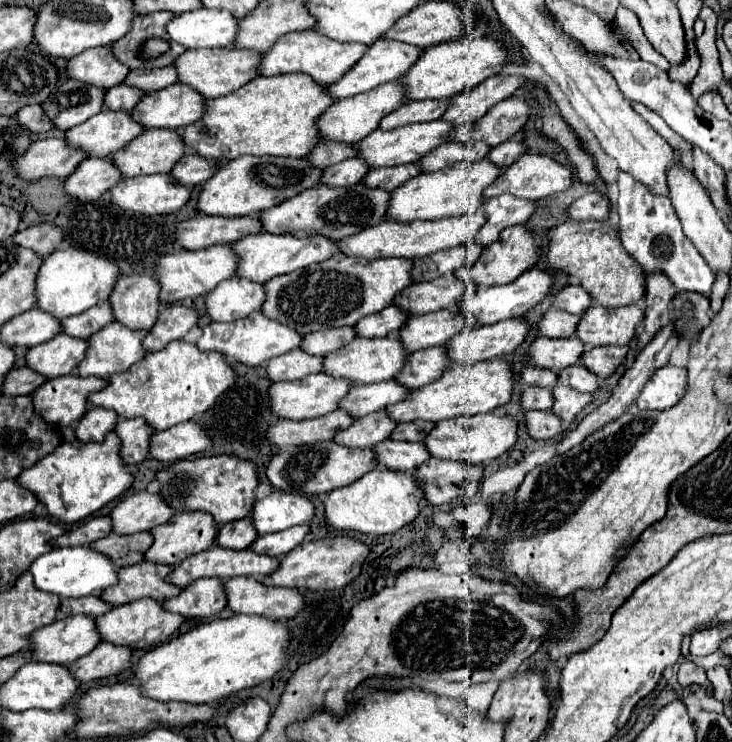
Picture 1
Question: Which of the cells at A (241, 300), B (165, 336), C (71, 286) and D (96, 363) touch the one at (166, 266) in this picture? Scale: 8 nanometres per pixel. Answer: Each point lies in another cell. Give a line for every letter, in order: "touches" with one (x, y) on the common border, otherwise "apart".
A: touches (218, 284)
B: touches (173, 303)
C: apart
D: apart

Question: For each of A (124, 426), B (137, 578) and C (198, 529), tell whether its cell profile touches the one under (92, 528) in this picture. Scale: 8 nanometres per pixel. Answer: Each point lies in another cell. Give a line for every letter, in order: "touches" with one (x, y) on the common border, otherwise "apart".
A: apart
B: apart
C: apart

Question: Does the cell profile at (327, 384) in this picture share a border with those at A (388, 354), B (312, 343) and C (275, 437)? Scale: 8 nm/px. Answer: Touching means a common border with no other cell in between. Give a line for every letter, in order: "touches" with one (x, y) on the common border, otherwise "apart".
A: touches (338, 377)
B: apart
C: touches (307, 418)

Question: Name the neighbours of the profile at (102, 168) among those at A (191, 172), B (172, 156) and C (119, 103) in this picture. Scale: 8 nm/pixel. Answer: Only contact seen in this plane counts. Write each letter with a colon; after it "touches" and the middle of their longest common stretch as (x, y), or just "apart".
A: apart
B: touches (116, 167)
C: apart

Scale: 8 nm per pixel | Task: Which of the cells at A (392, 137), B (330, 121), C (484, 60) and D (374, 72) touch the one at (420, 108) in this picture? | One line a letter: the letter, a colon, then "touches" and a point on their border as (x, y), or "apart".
A: touches (408, 124)
B: touches (390, 112)
C: touches (427, 98)
D: apart

